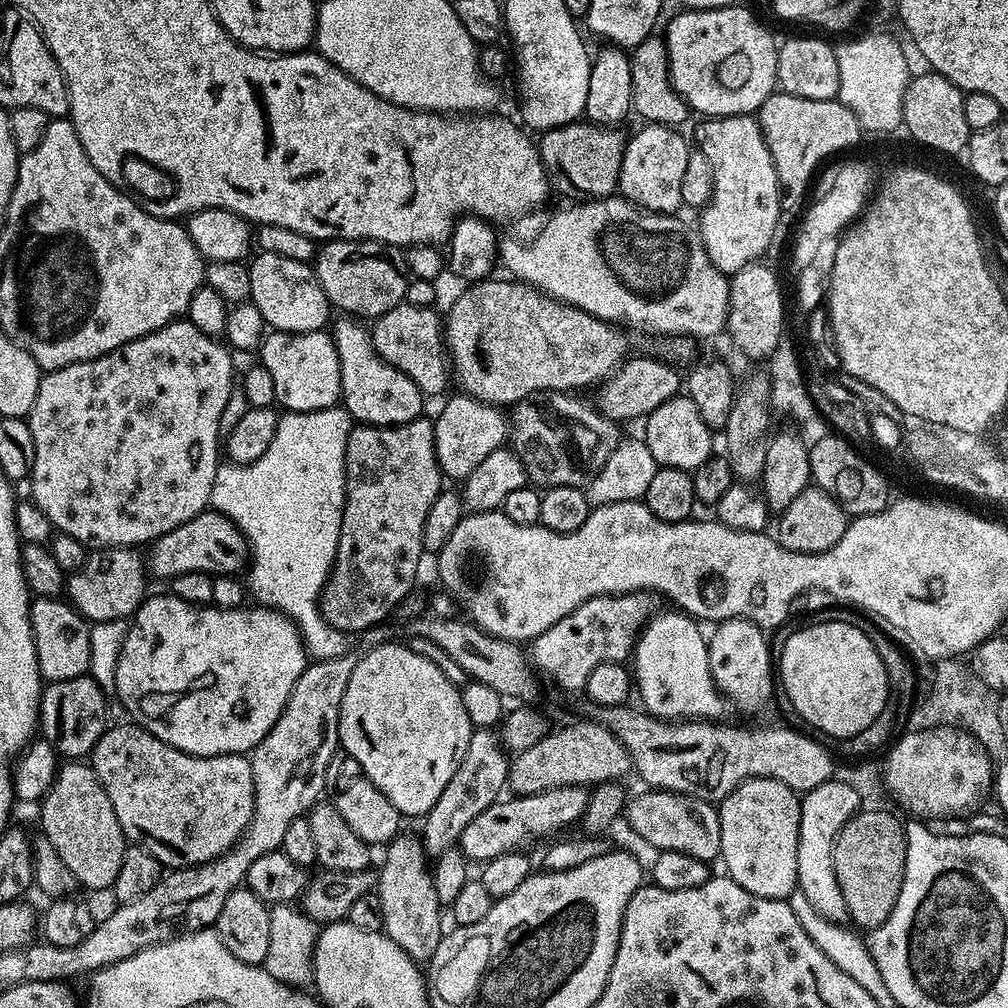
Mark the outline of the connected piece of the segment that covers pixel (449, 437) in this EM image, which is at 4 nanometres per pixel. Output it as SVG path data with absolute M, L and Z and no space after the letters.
M455 394L440 408L440 413L434 416L432 429L434 430L434 450L436 451L436 461L440 467L441 473L457 482L467 480L469 474L478 470L494 450L505 447L506 441L510 436L510 424L499 407L495 404L484 404L481 400L475 400L473 396L467 394Z

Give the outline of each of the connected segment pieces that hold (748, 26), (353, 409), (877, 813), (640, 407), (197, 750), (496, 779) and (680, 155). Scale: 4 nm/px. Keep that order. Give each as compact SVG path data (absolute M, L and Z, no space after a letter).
M702 8L680 10L668 24L668 36L663 37L668 51L668 77L674 90L688 103L693 113L701 112L704 118L714 116L747 116L759 113L762 102L777 91L776 53L778 40L775 40L760 25L760 20L744 8Z
M340 318L336 324L336 329L331 329L330 335L334 346L338 350L338 362L340 363L340 400L342 407L349 417L357 425L375 424L378 428L389 428L391 424L405 424L411 420L421 419L426 403L424 393L418 390L418 386L414 386L414 382L406 374L402 374L402 370L398 370L394 366L390 366L376 353L371 343L364 342L360 344L360 328L355 319Z
M866 808L857 811L844 824L836 837L834 872L845 911L857 929L869 932L876 929L894 908L905 880L907 833L903 824L890 812Z
M636 356L625 359L624 363L595 389L594 403L606 418L617 422L646 418L662 402L678 395L682 388L682 376L675 372L664 360L652 356Z
M165 594L165 596L149 595L140 603L140 609L130 618L128 633L122 642L122 650L118 654L114 692L115 695L120 695L125 710L132 715L129 717L141 728L157 736L162 742L166 742L183 752L188 752L191 756L235 756L251 753L252 749L258 746L258 742L262 742L262 738L266 738L266 734L272 729L274 722L278 722L278 718L294 690L294 682L298 682L298 678L309 663L309 657L304 650L304 641L300 639L300 631L297 630L289 616L276 611L275 608L197 606L190 602L182 602L182 598L171 594Z
M477 727L470 738L470 746L466 746L466 754L462 754L462 762L458 770L454 770L454 778L442 790L438 802L430 806L430 810L423 816L424 836L422 843L425 853L429 857L437 858L448 848L459 845L462 830L482 814L497 800L501 799L508 782L509 753L500 742L499 735L491 727Z
M645 123L644 128L637 130L633 136L627 137L624 153L622 154L622 166L620 167L619 195L629 200L636 207L645 212L658 212L661 214L676 214L682 208L682 178L686 174L688 165L688 153L690 145L684 141L683 131L666 124Z

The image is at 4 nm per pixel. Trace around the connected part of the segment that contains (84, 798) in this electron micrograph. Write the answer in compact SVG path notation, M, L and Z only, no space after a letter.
M64 762L57 767L50 790L39 801L39 831L50 840L77 885L111 889L122 867L126 841L124 831L106 798L96 772L84 762Z

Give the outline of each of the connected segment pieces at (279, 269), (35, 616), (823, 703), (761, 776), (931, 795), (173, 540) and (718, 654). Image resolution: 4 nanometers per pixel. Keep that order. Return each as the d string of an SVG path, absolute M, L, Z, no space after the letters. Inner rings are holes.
M260 252L251 257L250 303L262 310L262 318L269 329L278 332L319 332L328 320L330 305L318 282L312 264L282 258L282 254ZM253 259L253 260L252 260Z
M37 596L28 605L28 617L34 634L38 670L45 681L69 680L88 672L92 630L89 621L71 603L55 596Z
M820 620L809 628L800 628L788 636L780 656L778 652L778 684L784 687L792 708L812 728L825 732L828 736L837 736L840 742L856 736L866 726L870 726L879 716L885 715L890 698L890 687L886 666L882 664L874 642L867 634L847 620L826 622Z
M597 707L594 719L613 732L622 746L626 746L634 772L648 783L645 785L649 789L719 802L747 780L777 780L790 786L793 792L803 794L833 779L834 763L831 754L818 741L792 728L734 728L729 722L711 720L659 720L657 716L651 716L639 707L632 707Z
M962 728L911 731L887 749L888 757L882 765L882 784L887 795L889 792L909 812L909 817L924 822L967 818L981 811L984 799L989 799L994 788L994 760L988 751Z
M215 510L199 512L190 518L190 522L182 522L182 526L162 534L152 541L146 552L147 571L164 582L171 582L178 574L195 572L206 572L212 576L240 574L245 571L249 560L246 537L236 529L232 520Z
M721 620L707 637L710 674L720 693L744 712L756 712L772 696L774 656L768 653L765 629L749 620Z

